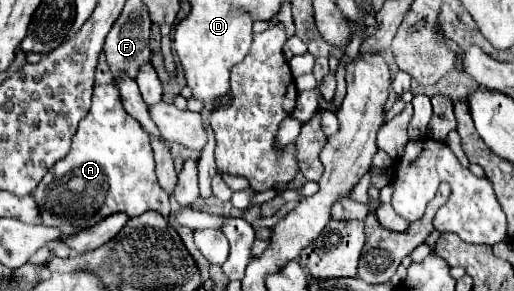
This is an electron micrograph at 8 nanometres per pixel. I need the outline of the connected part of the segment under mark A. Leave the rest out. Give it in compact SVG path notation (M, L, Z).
M116 84L94 88L92 108L88 116L80 120L78 132L72 138L72 150L50 168L50 172L32 192L32 198L40 208L42 224L58 228L62 232L62 238L74 236L80 230L98 224L114 212L126 212L130 218L148 210L158 210L164 216L170 214L170 198L162 192L162 188L158 188L158 180L154 176L154 156L150 138L142 132L140 124L122 108Z

